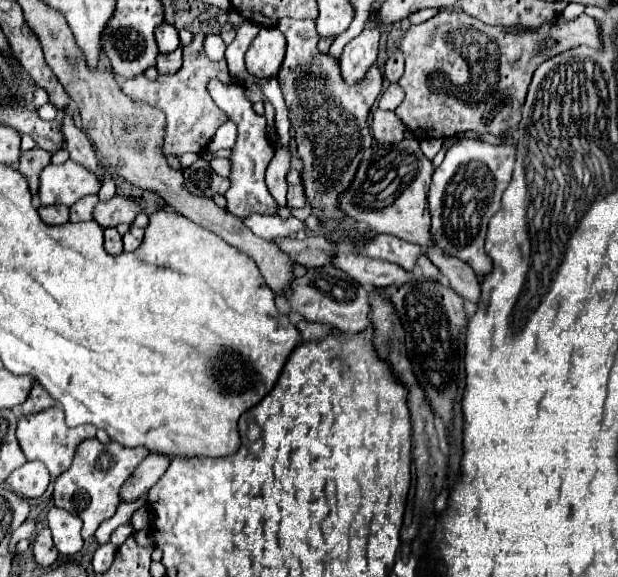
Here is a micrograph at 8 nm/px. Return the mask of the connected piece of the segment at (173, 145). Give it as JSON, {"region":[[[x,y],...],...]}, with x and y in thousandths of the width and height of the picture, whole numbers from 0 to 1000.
{"region":[[[316,57],[312,71],[296,81],[296,116],[283,130],[254,130],[251,140],[241,140],[235,130],[218,130],[218,137],[199,140],[199,158],[225,175],[251,182],[267,192],[270,199],[270,231],[264,248],[264,265],[273,269],[296,269],[303,262],[325,265],[335,258],[341,237],[348,234],[351,220],[367,210],[367,199],[345,179],[335,144],[338,137],[354,137],[361,144],[374,140],[364,102],[341,106],[328,85],[328,57]]]}

